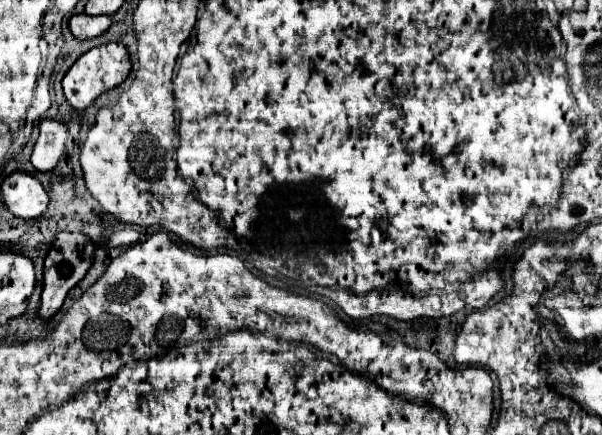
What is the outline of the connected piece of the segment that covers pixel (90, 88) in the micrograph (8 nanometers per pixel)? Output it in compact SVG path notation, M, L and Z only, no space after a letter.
M110 42L110 44L104 44L104 46L98 46L98 48L92 48L88 50L86 54L82 54L74 66L68 70L68 74L64 76L62 80L62 86L64 86L64 94L66 94L66 100L76 108L76 110L84 110L86 106L90 106L100 94L108 92L110 88L122 84L130 72L132 64L130 64L130 54L126 50L124 44L118 44L118 42Z

